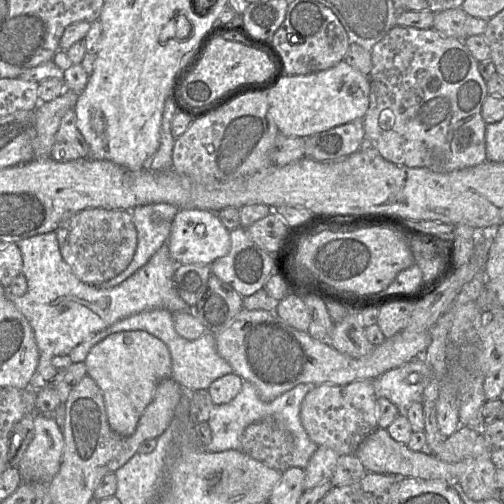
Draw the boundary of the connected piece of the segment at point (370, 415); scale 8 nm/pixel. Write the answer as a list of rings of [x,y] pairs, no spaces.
[[[357,380],[345,385],[317,385],[301,403],[301,424],[318,447],[328,447],[339,456],[355,454],[365,438],[378,428],[377,399],[374,380]]]

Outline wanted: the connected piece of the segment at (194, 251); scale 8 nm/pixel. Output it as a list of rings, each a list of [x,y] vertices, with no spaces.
[[[195,208],[178,211],[167,243],[172,259],[178,264],[211,265],[231,249],[230,231],[220,221],[218,214]]]

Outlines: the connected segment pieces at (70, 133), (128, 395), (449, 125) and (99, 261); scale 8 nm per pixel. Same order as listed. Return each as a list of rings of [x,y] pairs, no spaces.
[[[69,110],[61,120],[51,158],[58,162],[66,162],[88,158],[88,155],[89,147],[77,128],[75,111]]]
[[[143,330],[114,333],[96,344],[88,353],[85,364],[89,375],[100,388],[106,406],[108,422],[111,429],[119,435],[130,436],[137,423],[151,403],[158,384],[171,377],[172,360],[168,347],[159,338]]]
[[[395,25],[374,45],[371,59],[369,107],[363,118],[367,145],[397,165],[425,167],[439,173],[449,173],[487,161],[487,124],[482,117],[482,106],[489,94],[486,80],[479,71],[479,62],[463,39],[444,36],[434,28]]]
[[[88,208],[75,213],[56,229],[60,253],[73,273],[84,283],[99,286],[124,271],[137,247],[132,212]]]

